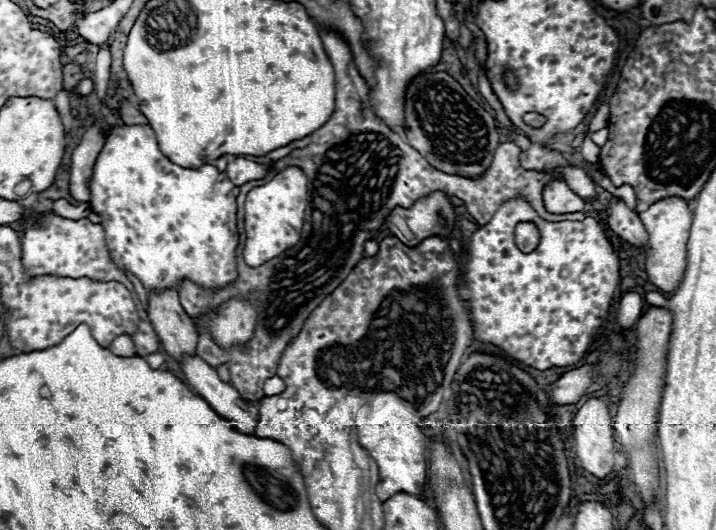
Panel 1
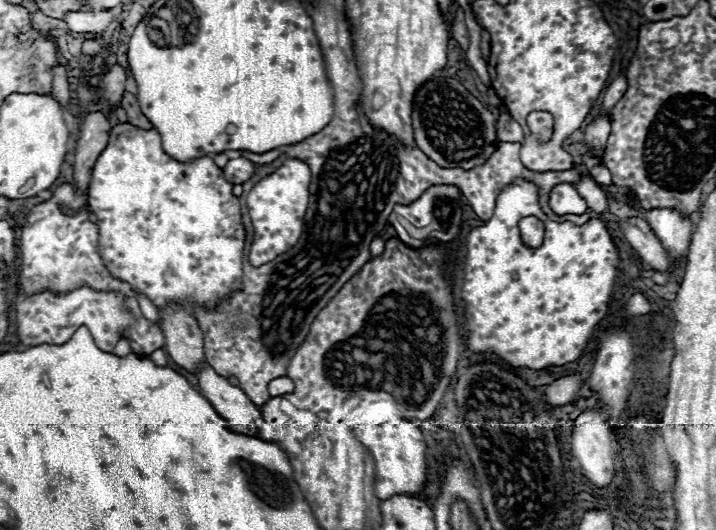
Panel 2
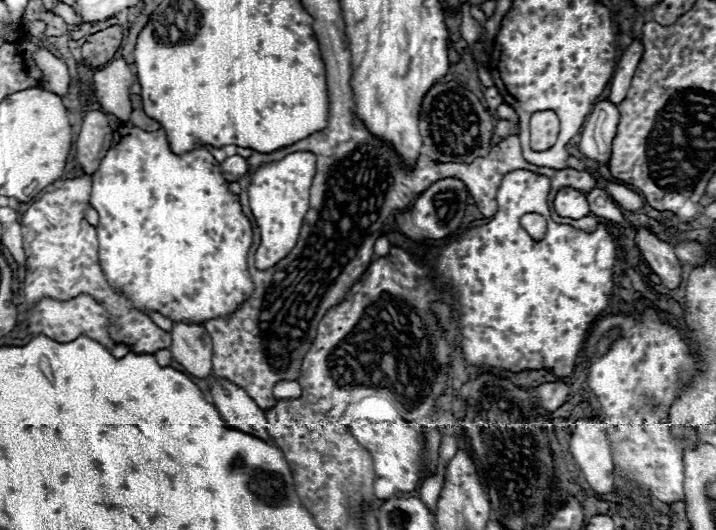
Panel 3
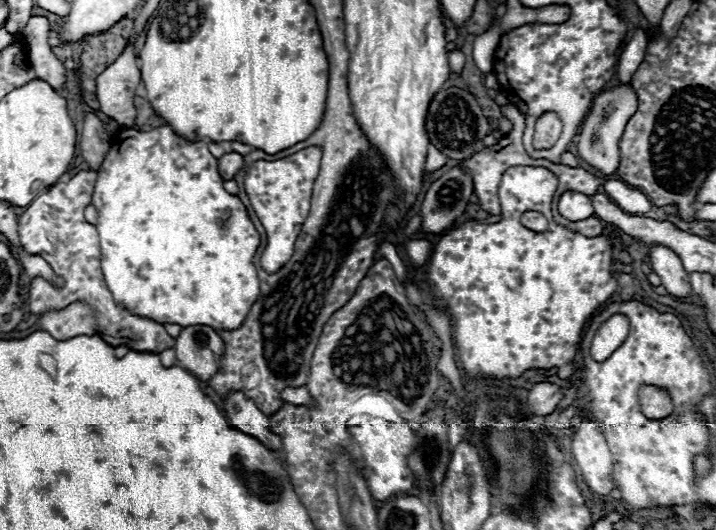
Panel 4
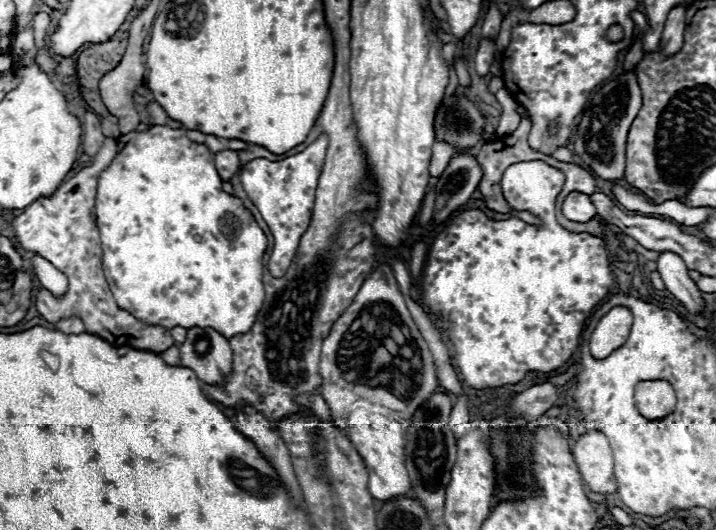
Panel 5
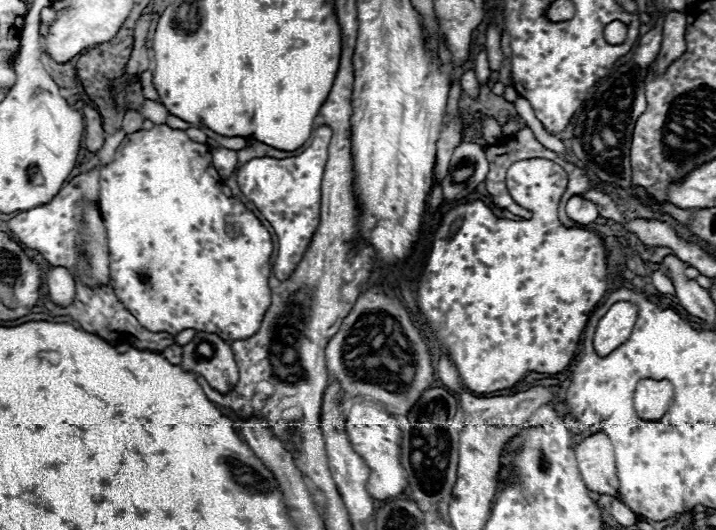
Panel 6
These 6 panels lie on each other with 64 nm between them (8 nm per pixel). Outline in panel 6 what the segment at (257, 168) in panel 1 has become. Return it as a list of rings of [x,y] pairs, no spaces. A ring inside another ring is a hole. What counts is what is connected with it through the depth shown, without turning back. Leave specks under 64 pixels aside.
[[[214,148],[212,158],[214,158],[214,168],[222,178],[228,178],[236,170],[236,150]]]

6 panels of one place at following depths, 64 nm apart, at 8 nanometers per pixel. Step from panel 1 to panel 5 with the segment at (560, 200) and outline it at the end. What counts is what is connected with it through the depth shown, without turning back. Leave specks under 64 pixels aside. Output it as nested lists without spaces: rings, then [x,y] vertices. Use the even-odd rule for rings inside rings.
[[[572,192],[564,200],[562,212],[572,222],[588,222],[588,220],[592,220],[596,216],[596,208],[594,208],[592,200],[588,196],[582,196],[580,192]]]

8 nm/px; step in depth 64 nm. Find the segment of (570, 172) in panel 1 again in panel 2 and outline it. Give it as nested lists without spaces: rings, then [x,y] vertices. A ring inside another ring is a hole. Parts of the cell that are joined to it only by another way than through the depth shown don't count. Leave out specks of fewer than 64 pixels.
[[[584,176],[582,182],[576,186],[578,194],[586,200],[586,204],[590,206],[592,212],[596,214],[604,214],[604,212],[610,212],[610,206],[608,206],[608,198],[604,194],[604,190],[590,178],[590,176]]]

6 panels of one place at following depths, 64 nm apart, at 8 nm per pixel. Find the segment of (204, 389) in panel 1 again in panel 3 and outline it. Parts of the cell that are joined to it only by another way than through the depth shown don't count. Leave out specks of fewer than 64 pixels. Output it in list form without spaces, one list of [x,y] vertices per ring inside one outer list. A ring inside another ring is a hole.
[[[220,380],[212,384],[212,398],[214,406],[218,408],[218,414],[230,428],[274,444],[272,436],[266,432],[266,418],[262,410],[242,388]]]

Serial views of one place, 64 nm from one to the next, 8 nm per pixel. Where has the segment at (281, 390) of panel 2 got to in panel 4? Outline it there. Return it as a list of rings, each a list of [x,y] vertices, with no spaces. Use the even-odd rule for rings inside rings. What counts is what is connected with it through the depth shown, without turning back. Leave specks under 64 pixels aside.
[[[286,388],[282,392],[282,398],[290,404],[296,404],[296,406],[314,406],[316,402],[310,398],[310,392],[306,388]]]

